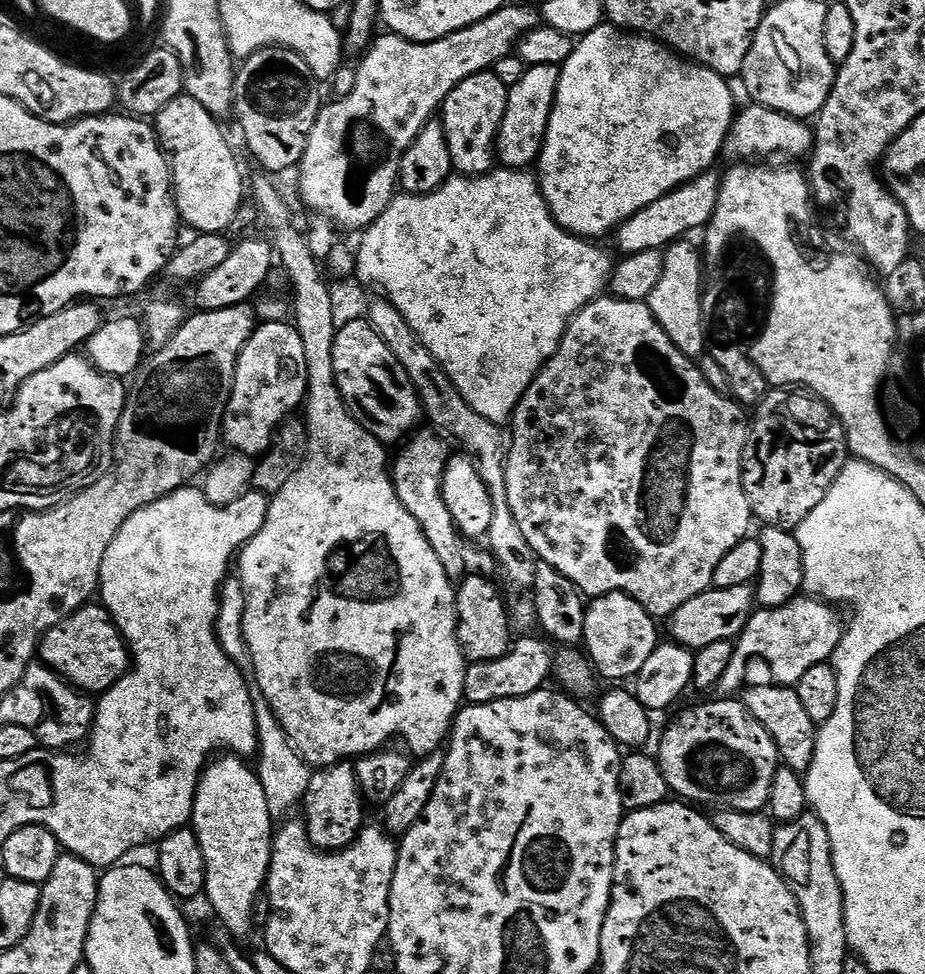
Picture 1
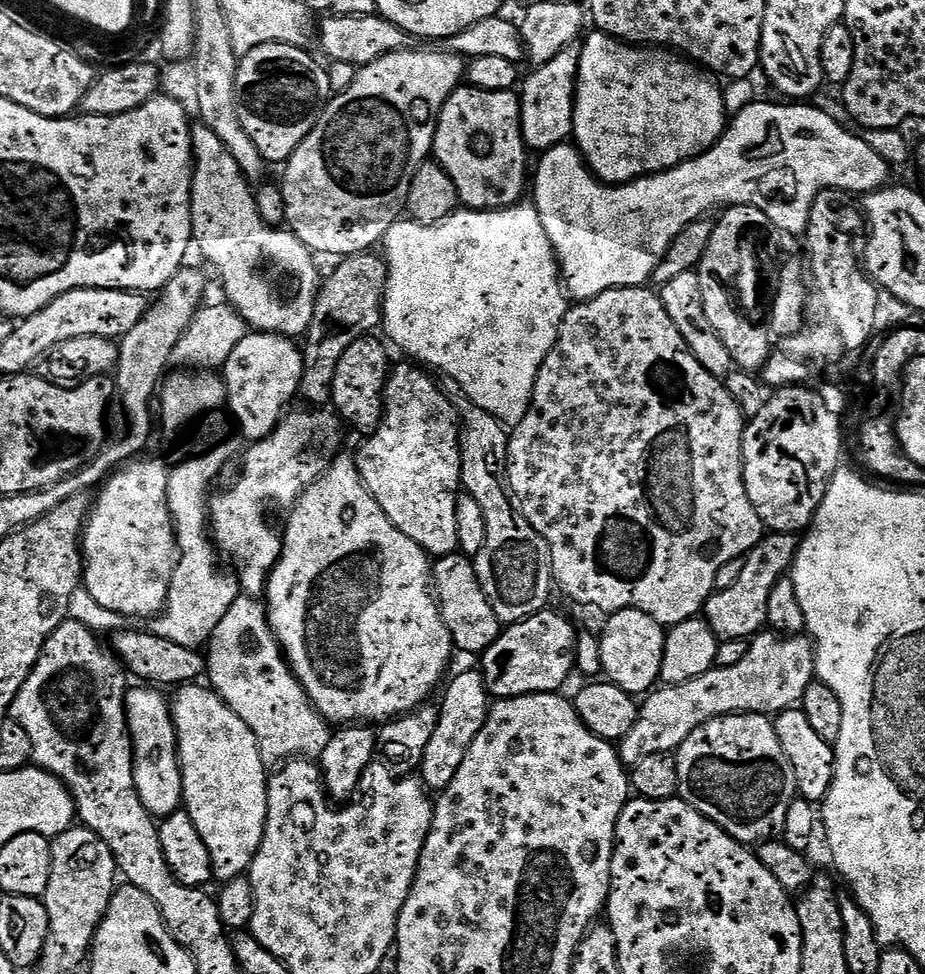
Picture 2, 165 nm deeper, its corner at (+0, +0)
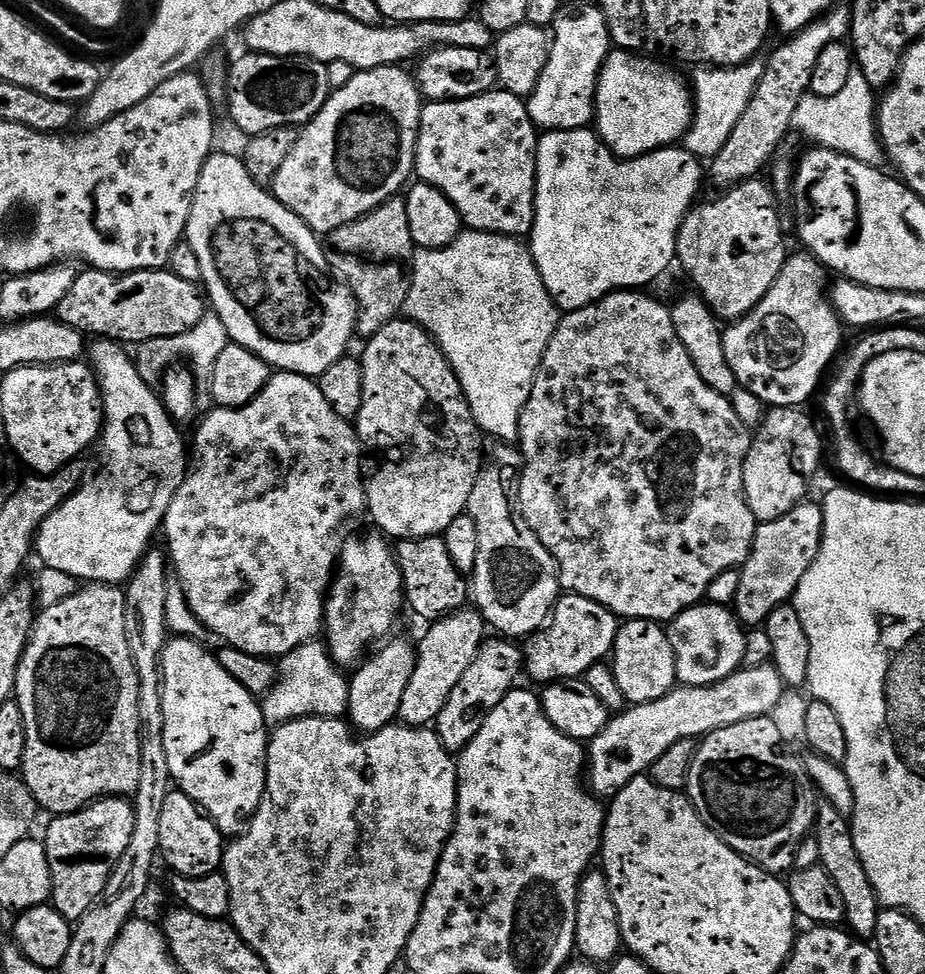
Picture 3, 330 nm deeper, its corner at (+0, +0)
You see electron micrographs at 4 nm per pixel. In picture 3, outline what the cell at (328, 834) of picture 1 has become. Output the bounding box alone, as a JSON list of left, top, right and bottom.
[347,639,418,734]

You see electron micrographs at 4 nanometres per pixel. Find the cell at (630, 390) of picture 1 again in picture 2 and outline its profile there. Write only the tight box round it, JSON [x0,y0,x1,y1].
[507,286,766,626]

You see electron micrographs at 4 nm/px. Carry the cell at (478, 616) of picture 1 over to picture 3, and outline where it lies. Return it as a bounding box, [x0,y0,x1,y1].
[394,536,470,622]

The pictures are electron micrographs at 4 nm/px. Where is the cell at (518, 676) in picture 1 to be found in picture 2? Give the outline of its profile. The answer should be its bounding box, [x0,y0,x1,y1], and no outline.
[479,610,578,700]

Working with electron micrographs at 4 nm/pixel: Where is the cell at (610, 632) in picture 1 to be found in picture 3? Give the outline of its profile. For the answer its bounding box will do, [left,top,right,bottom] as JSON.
[610,620,678,705]

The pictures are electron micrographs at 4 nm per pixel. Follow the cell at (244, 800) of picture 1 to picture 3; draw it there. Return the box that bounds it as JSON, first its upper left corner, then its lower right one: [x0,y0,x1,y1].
[162,636,269,838]

